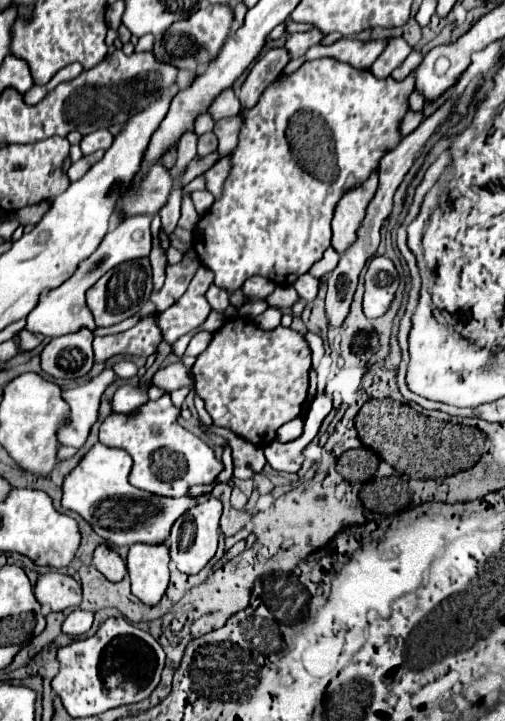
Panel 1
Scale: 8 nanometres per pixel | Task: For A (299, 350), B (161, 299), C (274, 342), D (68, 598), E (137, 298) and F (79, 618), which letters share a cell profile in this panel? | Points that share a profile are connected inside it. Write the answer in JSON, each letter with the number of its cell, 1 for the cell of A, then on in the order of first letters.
{"A":1,"B":2,"C":1,"D":3,"E":4,"F":5}

